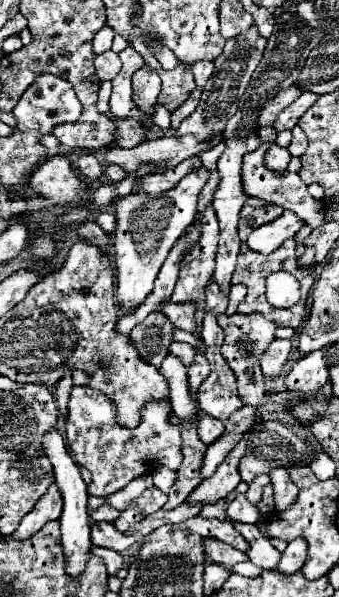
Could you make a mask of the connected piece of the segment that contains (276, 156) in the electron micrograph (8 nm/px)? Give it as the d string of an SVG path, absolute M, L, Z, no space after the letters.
M272 143L272 145L266 149L264 165L266 165L266 169L272 169L272 171L286 171L290 159L292 159L292 155L288 153L286 147L278 147L276 143Z

